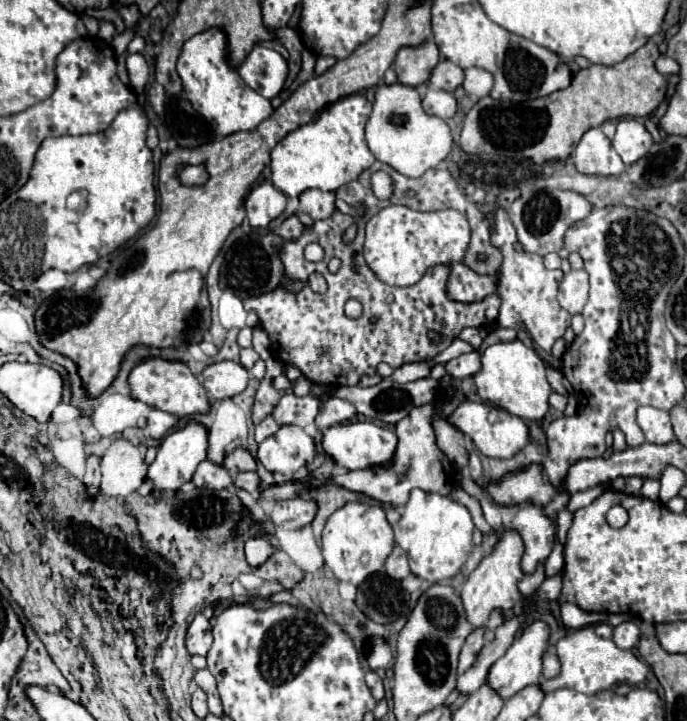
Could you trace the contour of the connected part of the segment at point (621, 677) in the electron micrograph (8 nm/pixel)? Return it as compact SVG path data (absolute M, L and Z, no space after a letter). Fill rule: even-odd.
M591 626L579 630L567 630L567 634L557 642L557 656L561 662L561 674L553 680L543 680L539 684L546 694L559 688L571 688L581 694L595 694L601 690L611 690L621 682L639 684L645 680L649 672L645 660L637 658L629 650L617 648L613 640L597 636Z

